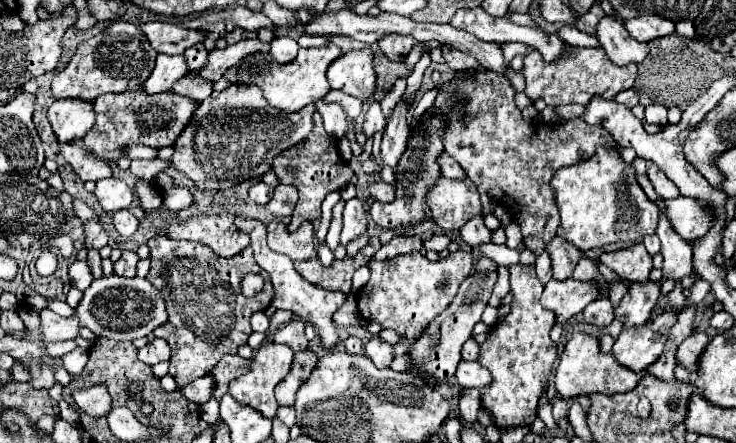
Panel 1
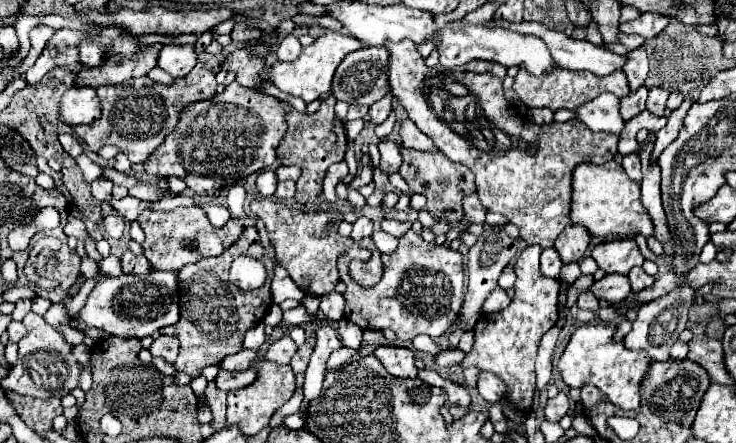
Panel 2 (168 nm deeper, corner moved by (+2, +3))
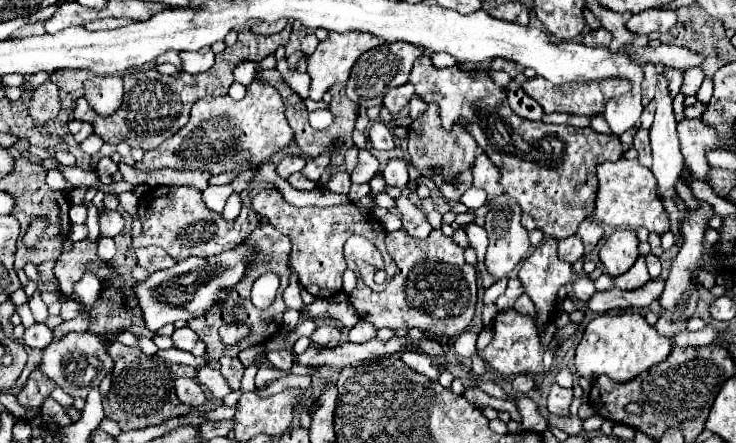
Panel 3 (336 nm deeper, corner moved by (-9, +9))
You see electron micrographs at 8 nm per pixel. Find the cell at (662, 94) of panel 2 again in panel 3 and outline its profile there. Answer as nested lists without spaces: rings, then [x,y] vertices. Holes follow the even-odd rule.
[[[665,68],[663,76],[665,76],[667,84],[669,84],[669,94],[675,98],[679,94],[679,88],[681,88],[681,82],[683,82],[683,72],[675,70],[675,68]]]

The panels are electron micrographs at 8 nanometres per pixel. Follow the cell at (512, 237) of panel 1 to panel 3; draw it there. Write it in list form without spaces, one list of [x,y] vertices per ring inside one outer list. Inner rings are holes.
[[[497,196],[489,204],[489,214],[485,216],[485,230],[489,234],[489,246],[485,252],[485,268],[493,278],[503,278],[513,272],[513,268],[525,258],[529,250],[529,236],[527,230],[521,226],[521,208],[515,204],[515,200],[507,200],[507,196]]]

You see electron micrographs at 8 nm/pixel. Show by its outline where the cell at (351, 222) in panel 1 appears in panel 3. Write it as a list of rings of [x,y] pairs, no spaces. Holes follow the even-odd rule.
[[[361,150],[359,152],[359,164],[351,172],[351,182],[355,182],[355,184],[369,182],[375,172],[379,172],[379,162],[371,156],[369,150]]]

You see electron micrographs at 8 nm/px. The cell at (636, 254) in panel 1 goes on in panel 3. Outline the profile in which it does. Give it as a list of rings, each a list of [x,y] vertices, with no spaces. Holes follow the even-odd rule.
[[[615,230],[599,250],[599,258],[611,278],[627,272],[639,256],[639,240],[633,230]]]

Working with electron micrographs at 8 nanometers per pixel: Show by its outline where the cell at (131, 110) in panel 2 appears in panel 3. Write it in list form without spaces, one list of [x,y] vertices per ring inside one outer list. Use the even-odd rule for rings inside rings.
[[[287,20],[287,26],[281,32],[273,34],[273,36],[257,36],[249,28],[241,30],[237,44],[229,46],[221,54],[217,54],[215,64],[207,72],[201,72],[201,74],[179,72],[177,76],[165,76],[165,74],[157,72],[155,68],[135,70],[131,74],[125,74],[123,76],[123,82],[125,82],[123,104],[113,116],[107,116],[107,118],[97,116],[89,108],[85,98],[79,98],[75,102],[73,116],[77,120],[89,122],[93,126],[95,134],[99,138],[103,138],[103,142],[111,142],[111,144],[127,142],[131,148],[153,150],[163,140],[173,136],[183,124],[187,124],[189,110],[199,98],[203,98],[203,96],[225,96],[227,94],[229,86],[233,84],[233,68],[241,60],[263,60],[265,56],[273,54],[279,46],[285,46],[289,42],[291,28],[293,28],[293,20]]]

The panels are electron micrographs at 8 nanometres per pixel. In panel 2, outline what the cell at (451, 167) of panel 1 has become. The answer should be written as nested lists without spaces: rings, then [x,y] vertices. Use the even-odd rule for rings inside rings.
[[[402,120],[400,136],[402,136],[402,144],[408,146],[408,148],[416,148],[416,150],[422,150],[422,152],[426,152],[426,150],[434,152],[436,150],[432,140],[424,132],[420,132],[412,120]]]

